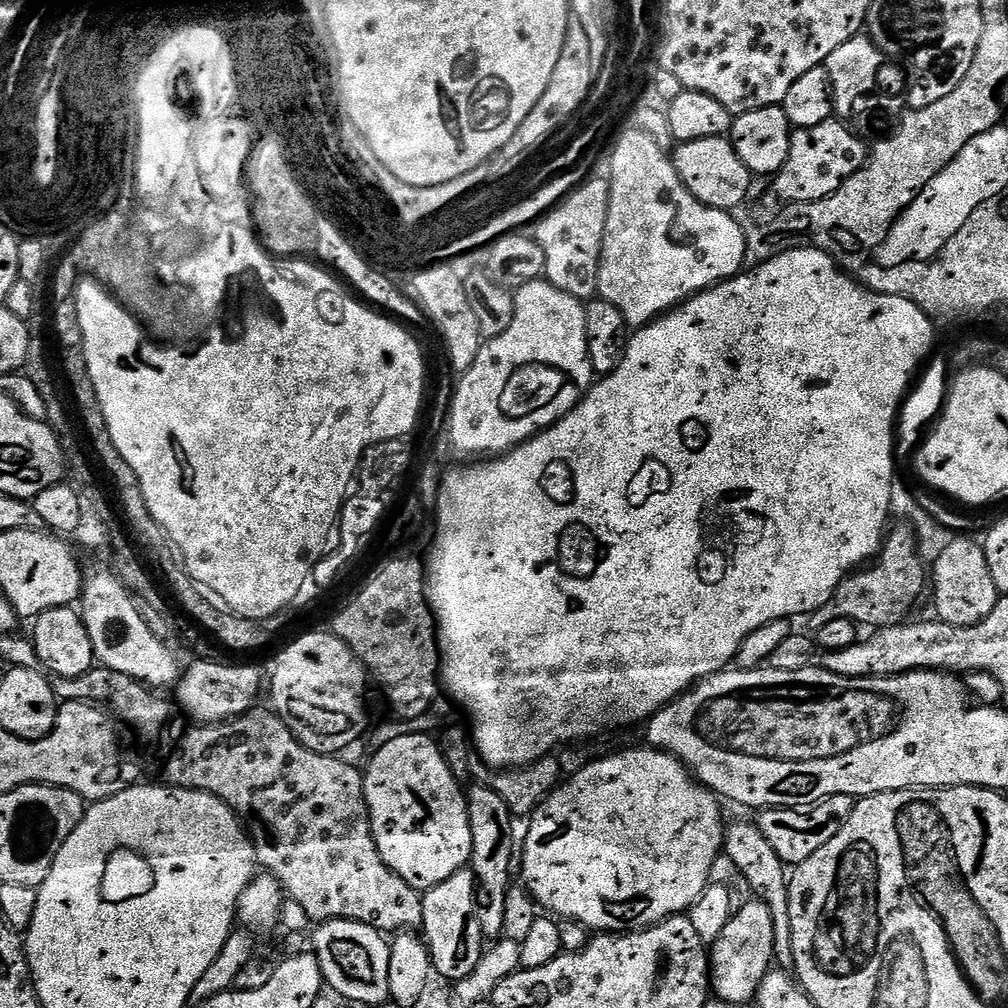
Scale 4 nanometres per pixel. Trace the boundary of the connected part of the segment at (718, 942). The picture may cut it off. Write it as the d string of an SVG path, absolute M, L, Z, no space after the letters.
M762 902L737 907L725 929L710 944L710 992L733 1006L755 1001L762 978L774 964L774 924Z

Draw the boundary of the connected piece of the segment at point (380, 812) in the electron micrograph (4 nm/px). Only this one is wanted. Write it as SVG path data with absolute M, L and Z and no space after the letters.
M408 732L388 740L372 756L362 772L364 797L372 827L372 837L378 846L382 862L417 892L430 891L438 882L446 882L450 874L469 867L472 858L472 835L465 789L450 772L441 745L420 732Z

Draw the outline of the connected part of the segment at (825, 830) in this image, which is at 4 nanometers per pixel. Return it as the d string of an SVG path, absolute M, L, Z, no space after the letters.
M831 796L820 801L819 804L807 809L799 808L770 808L759 813L758 823L762 834L766 836L766 842L774 846L774 854L786 866L795 866L806 862L810 854L822 850L838 830L850 818L852 805L854 803L851 796Z

